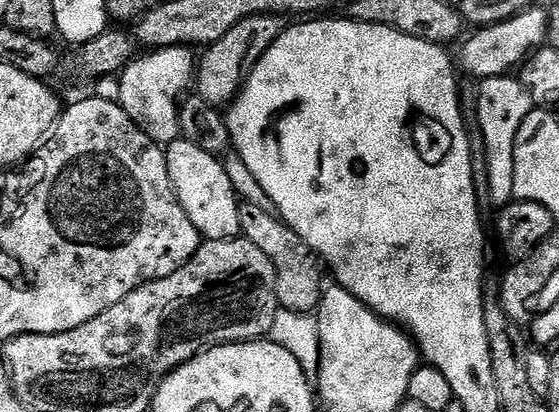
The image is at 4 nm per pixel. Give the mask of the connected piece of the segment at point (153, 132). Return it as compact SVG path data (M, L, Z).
M187 46L152 51L144 60L142 58L132 60L118 77L120 82L118 104L125 110L125 114L129 114L129 118L133 118L136 126L157 145L171 146L180 139L181 101L192 87L197 67L196 53L191 52L194 51Z

